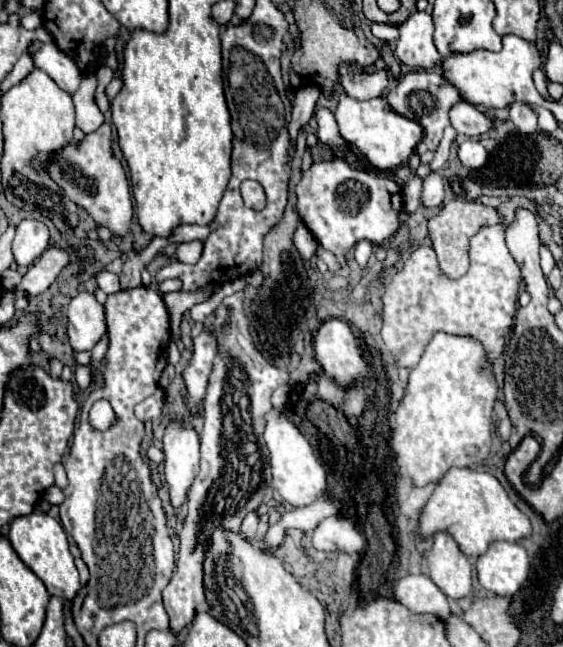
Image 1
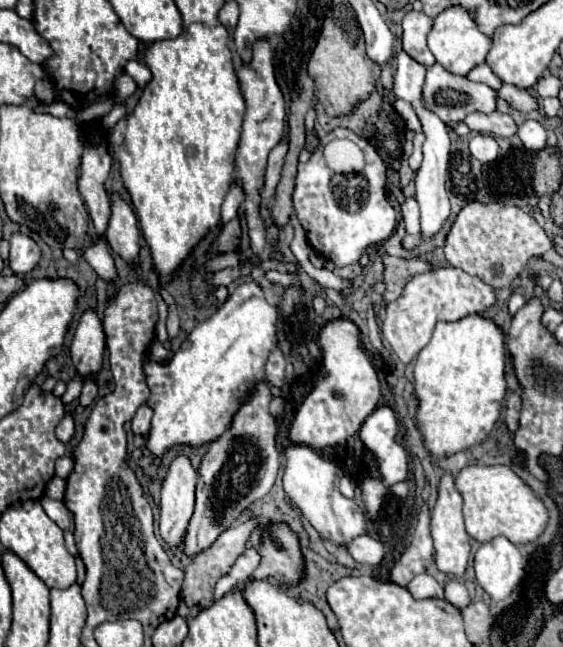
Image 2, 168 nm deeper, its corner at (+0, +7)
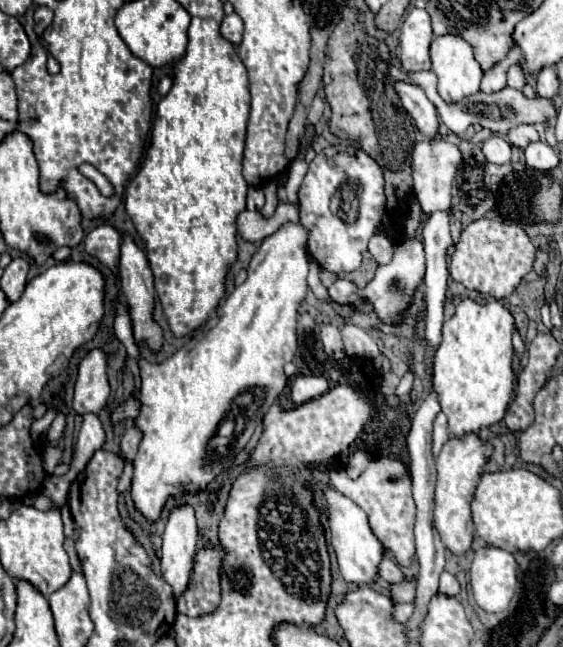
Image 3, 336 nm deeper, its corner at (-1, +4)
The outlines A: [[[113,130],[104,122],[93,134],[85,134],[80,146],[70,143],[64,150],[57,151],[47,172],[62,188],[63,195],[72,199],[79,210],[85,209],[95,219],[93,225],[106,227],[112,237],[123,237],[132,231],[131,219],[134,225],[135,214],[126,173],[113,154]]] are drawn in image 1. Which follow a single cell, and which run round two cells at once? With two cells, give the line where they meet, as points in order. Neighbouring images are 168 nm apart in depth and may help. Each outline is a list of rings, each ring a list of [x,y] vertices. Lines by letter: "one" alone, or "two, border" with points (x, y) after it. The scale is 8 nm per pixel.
A: one

